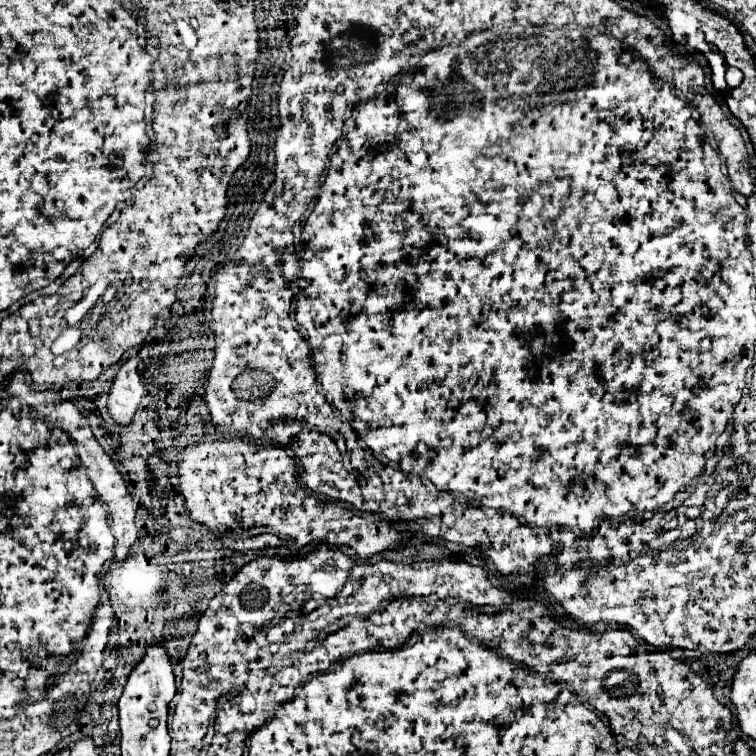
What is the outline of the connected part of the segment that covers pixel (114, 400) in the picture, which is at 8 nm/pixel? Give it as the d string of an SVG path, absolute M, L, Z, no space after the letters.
M134 356L122 364L118 370L110 394L108 394L108 410L118 424L130 424L144 392L144 362L140 356Z

